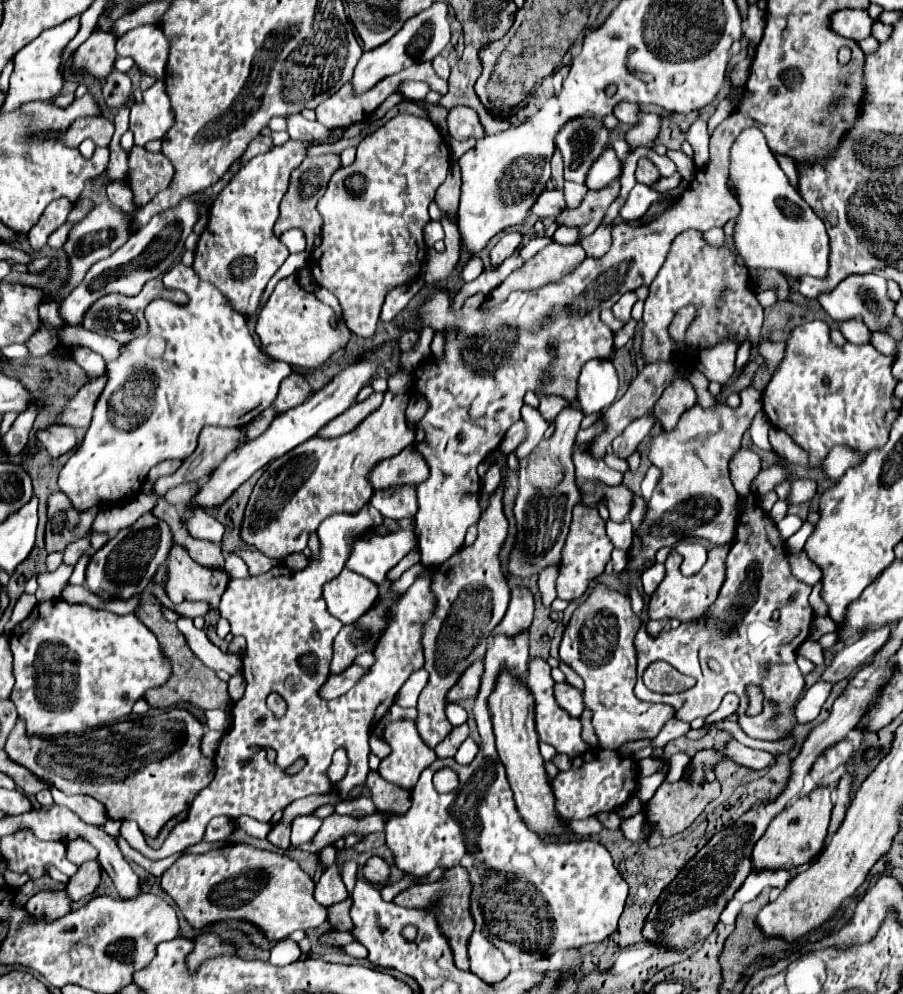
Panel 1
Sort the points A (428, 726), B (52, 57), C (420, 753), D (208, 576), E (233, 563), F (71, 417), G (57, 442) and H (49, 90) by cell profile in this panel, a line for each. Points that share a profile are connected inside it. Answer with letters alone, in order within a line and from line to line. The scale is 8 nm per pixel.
A
B H
C
D
E
F
G

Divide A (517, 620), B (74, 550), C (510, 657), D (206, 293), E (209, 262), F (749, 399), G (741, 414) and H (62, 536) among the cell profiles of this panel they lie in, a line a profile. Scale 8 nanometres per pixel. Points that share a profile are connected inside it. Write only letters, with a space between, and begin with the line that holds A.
A
B
C
D
E
F G
H

